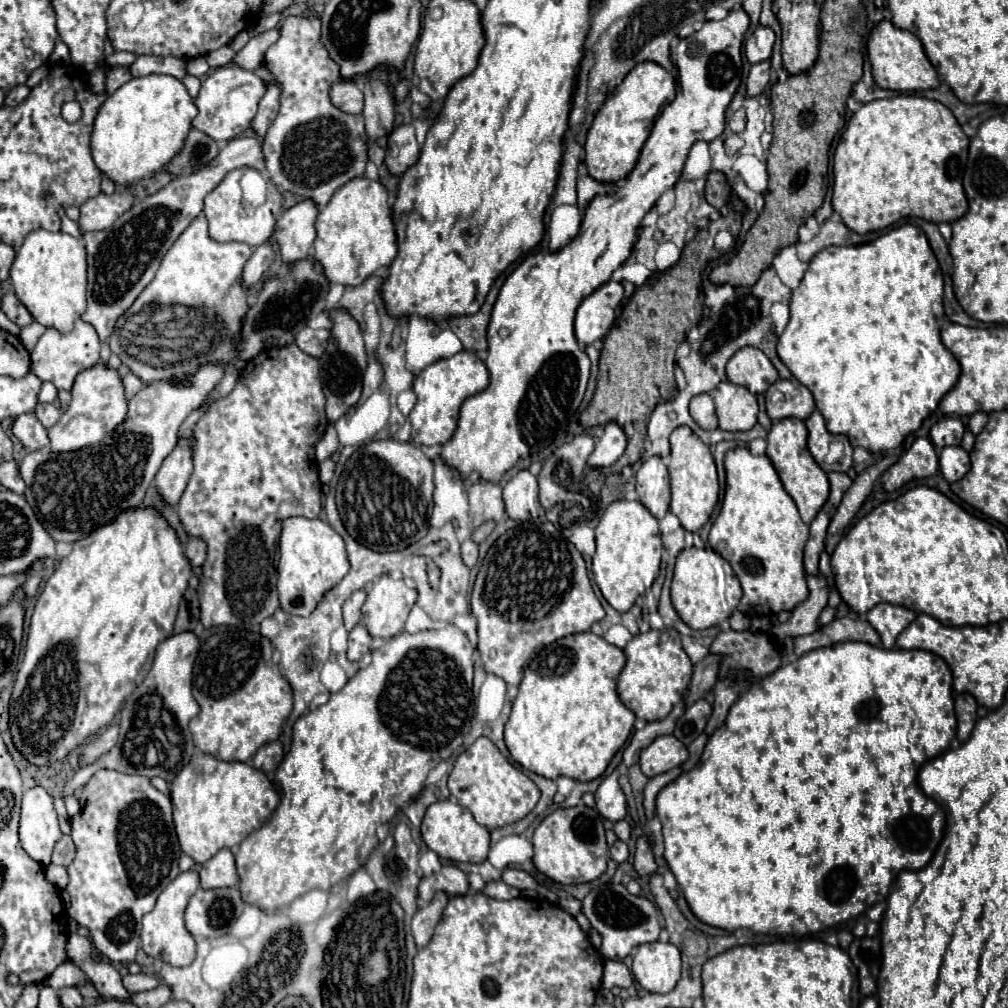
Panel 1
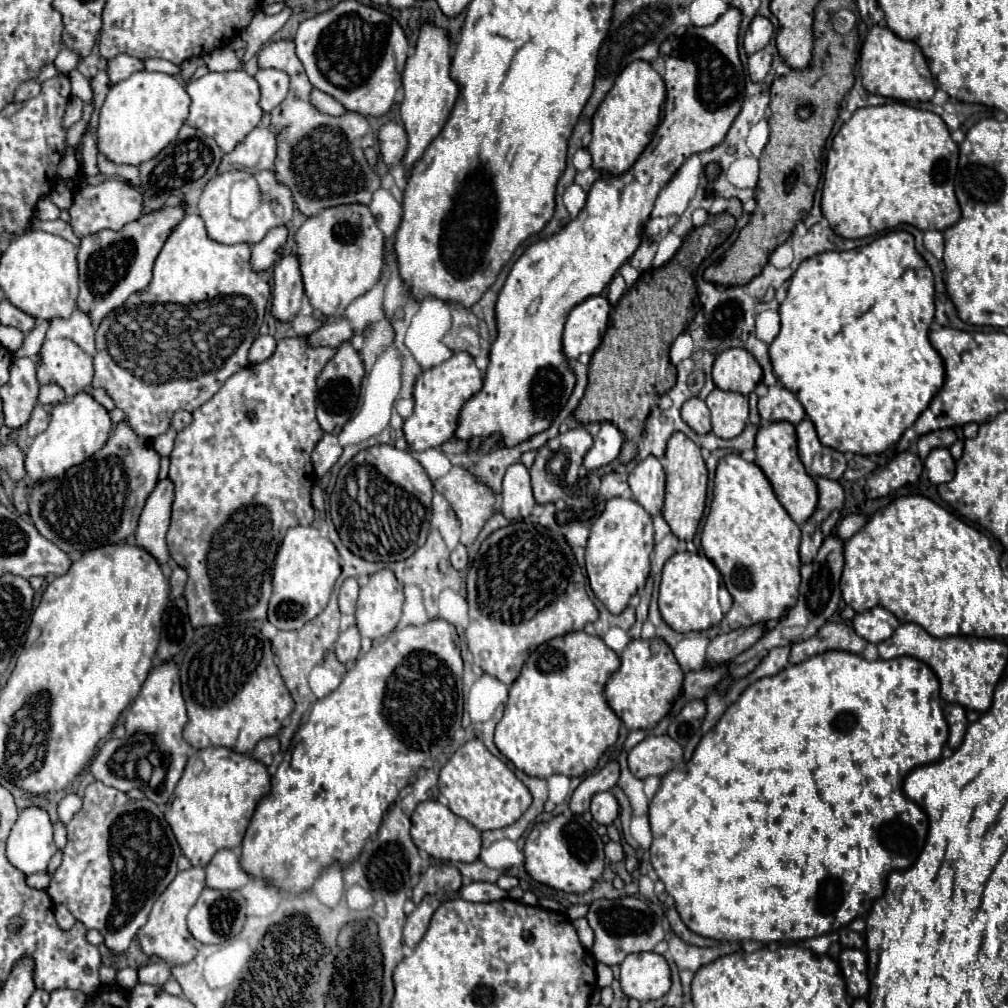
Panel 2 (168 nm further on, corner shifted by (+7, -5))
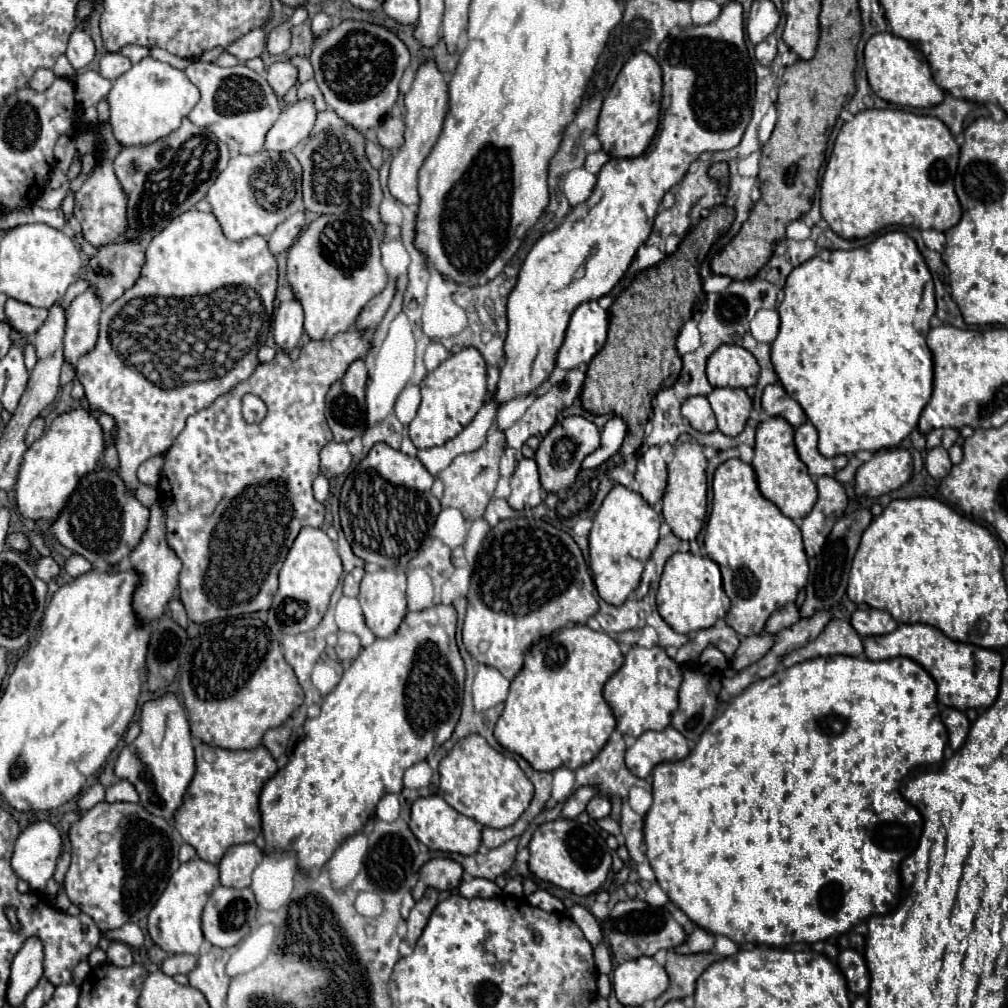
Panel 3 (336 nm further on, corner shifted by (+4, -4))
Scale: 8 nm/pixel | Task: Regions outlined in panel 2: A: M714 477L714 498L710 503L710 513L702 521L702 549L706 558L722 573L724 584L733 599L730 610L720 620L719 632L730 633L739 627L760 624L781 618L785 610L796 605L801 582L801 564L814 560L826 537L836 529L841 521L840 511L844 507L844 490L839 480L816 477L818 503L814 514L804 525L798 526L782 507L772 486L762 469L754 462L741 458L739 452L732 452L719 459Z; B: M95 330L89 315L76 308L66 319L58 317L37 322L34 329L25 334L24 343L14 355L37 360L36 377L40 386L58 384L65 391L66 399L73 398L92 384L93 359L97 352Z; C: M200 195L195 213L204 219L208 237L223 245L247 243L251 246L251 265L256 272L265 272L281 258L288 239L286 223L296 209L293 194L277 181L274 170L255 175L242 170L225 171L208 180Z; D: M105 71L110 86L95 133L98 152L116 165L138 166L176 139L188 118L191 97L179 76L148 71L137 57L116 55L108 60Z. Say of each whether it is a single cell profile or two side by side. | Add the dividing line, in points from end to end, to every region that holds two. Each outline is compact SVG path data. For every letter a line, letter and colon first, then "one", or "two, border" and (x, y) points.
A: two, border (801, 526), (798, 546), (798, 555), (801, 563)
B: two, border (50, 320), (43, 342), (39, 348), (37, 359)
C: two, border (285, 224), (273, 227), (260, 240), (250, 245)
D: two, border (144, 69), (135, 70), (122, 80), (110, 84)

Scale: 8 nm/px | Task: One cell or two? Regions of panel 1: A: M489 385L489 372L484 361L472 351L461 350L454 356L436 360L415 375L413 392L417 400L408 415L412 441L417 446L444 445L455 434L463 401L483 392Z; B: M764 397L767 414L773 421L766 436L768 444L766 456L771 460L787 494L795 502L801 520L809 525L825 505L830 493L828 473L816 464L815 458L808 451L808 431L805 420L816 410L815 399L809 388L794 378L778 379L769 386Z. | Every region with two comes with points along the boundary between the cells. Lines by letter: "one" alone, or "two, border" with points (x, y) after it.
A: one
B: two, border (804, 421), (799, 417), (790, 416), (773, 422)

